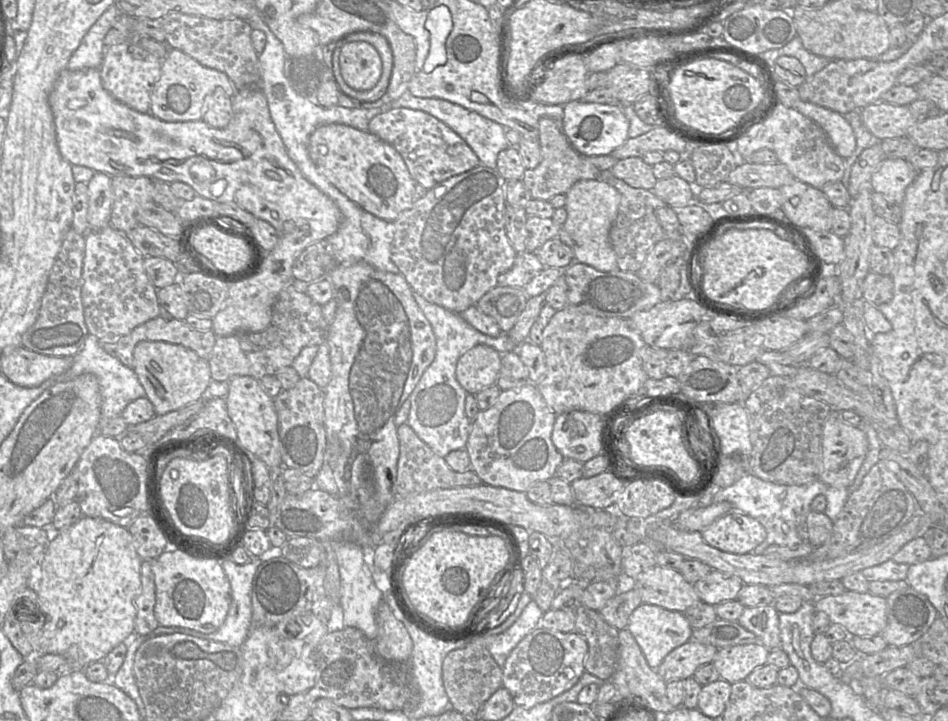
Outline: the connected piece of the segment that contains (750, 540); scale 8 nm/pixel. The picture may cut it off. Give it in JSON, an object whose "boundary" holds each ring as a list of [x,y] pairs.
{"boundary":[[[734,508],[701,533],[710,546],[733,554],[751,553],[767,537],[765,527],[758,520]]]}

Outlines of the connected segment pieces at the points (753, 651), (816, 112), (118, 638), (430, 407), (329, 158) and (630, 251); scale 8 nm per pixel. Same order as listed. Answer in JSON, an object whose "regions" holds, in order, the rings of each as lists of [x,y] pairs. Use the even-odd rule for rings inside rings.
{"regions":[[[[761,643],[730,646],[719,649],[712,664],[720,678],[732,685],[747,680],[750,673],[765,665],[769,653]]],[[[801,99],[795,104],[795,109],[821,127],[834,150],[843,159],[852,155],[856,148],[856,138],[842,114]]],[[[82,516],[76,523],[57,530],[52,534],[52,540],[49,542],[45,556],[40,566],[35,570],[35,584],[33,590],[38,595],[39,613],[45,617],[45,624],[41,630],[39,638],[36,640],[33,647],[33,655],[42,656],[45,654],[58,654],[72,660],[75,663],[76,670],[84,670],[85,667],[94,662],[103,661],[103,659],[119,644],[123,643],[127,637],[134,632],[134,624],[137,615],[135,600],[141,589],[141,564],[142,559],[138,556],[134,539],[128,528],[119,526],[110,521],[100,518]]],[[[415,292],[413,298],[432,327],[436,338],[436,354],[408,397],[411,407],[407,424],[435,454],[445,458],[452,451],[465,449],[471,430],[472,421],[465,414],[465,399],[468,393],[456,379],[458,359],[478,344],[492,347],[500,354],[517,350],[519,346],[507,334],[490,337],[479,332],[458,313],[430,303]]],[[[336,123],[320,126],[309,137],[308,153],[318,171],[331,184],[364,211],[379,219],[393,222],[414,202],[413,193],[417,183],[401,155],[369,131]]],[[[616,177],[606,178],[605,181],[621,195],[618,214],[610,229],[610,242],[617,257],[618,270],[637,273],[656,243],[683,238],[681,224],[674,209],[652,191],[632,188]]]]}

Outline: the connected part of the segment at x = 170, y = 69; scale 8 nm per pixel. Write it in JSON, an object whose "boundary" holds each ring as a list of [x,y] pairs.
{"boundary":[[[170,49],[162,61],[160,79],[151,93],[150,114],[165,122],[202,120],[206,97],[217,87],[221,87],[229,97],[237,92],[223,72],[202,66],[178,49]]]}

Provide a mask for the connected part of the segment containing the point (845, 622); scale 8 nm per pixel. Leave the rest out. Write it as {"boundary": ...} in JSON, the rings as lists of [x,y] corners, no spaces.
{"boundary":[[[846,590],[840,595],[827,595],[814,600],[815,610],[825,612],[832,623],[843,626],[849,637],[881,635],[887,624],[887,600],[870,592]]]}

